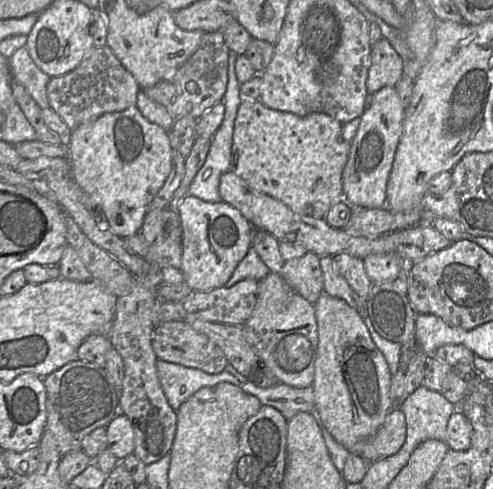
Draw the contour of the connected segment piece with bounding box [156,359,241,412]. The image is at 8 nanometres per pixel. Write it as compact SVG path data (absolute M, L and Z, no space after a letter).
M157 359L156 369L164 395L170 407L176 412L180 405L202 387L228 382L240 386L239 380L226 370L208 374L200 369Z

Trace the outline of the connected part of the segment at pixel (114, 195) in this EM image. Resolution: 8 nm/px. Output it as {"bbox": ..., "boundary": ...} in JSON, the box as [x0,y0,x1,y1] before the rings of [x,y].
{"bbox":[68,106,172,238],"boundary":[[[137,106],[121,112],[105,113],[71,130],[68,145],[71,177],[100,209],[103,220],[96,217],[111,233],[127,238],[140,232],[149,205],[164,185],[172,167],[169,132],[147,120]]]}

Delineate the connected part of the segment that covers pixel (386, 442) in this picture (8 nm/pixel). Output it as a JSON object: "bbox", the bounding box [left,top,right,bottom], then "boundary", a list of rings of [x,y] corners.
{"bbox":[350,408,405,463],"boundary":[[[393,408],[378,431],[373,436],[360,440],[350,449],[350,452],[372,463],[395,454],[403,445],[405,438],[404,413],[399,408]]]}

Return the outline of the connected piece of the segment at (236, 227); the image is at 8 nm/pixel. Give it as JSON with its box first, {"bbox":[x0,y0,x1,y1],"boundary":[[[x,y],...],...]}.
{"bbox":[177,194,254,291],"boundary":[[[189,194],[178,204],[177,214],[182,225],[180,270],[184,282],[192,291],[209,291],[225,286],[252,246],[254,228],[251,223],[226,202],[206,202]]]}

